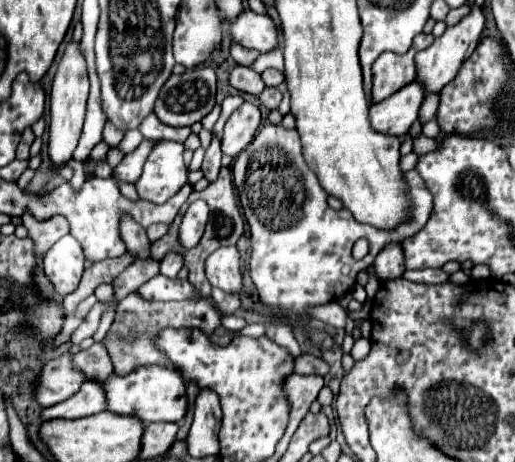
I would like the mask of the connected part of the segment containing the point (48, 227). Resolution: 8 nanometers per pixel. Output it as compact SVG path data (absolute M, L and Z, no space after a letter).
M26 211L22 215L22 223L28 227L28 233L36 243L36 253L40 255L44 255L50 245L54 245L62 235L68 233L68 221L60 215L54 215L48 221L36 221L32 213Z

